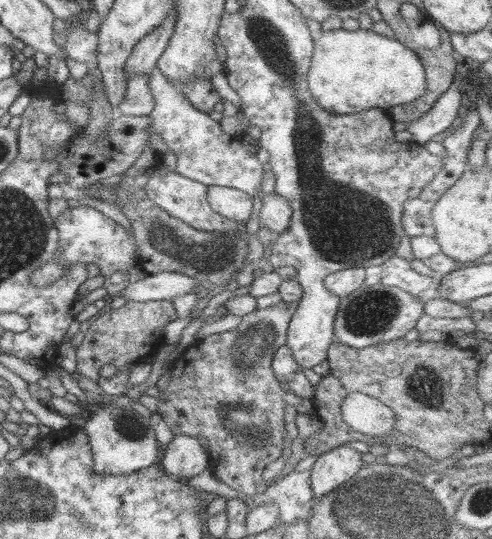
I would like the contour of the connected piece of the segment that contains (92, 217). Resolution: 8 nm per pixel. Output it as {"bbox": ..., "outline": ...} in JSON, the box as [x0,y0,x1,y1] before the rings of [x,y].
{"bbox":[29,206,135,287],"outline":[[[88,206],[66,208],[56,219],[53,219],[53,224],[57,229],[59,255],[29,275],[31,284],[40,287],[52,283],[70,264],[92,264],[98,267],[99,275],[105,279],[116,271],[122,273],[123,277],[128,275],[127,269],[133,265],[131,257],[135,251],[135,241],[122,226]]]}

